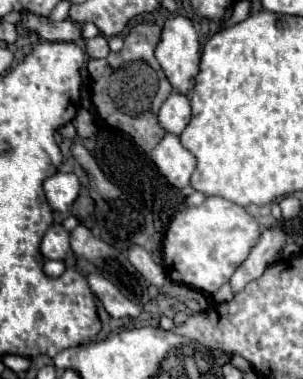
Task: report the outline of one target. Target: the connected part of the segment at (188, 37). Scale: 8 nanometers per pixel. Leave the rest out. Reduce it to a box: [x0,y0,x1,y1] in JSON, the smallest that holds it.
[155,17,201,97]

